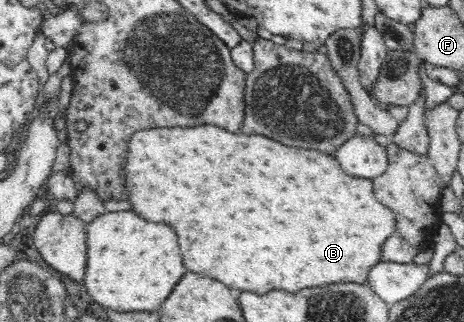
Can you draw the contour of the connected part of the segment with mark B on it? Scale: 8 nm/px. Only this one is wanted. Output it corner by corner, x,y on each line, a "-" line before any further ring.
214,125
204,127
186,127
186,129
150,129
136,132
130,138
127,145
127,164
125,165
125,186
127,195
132,202
133,210
148,221
164,221
178,233
180,251
184,257
186,269
194,273
211,277
222,282
230,289
240,289
244,292
264,294
272,289
284,289
290,293
296,293
306,287
318,287
324,283
358,283
369,285
369,269
378,263
382,263
383,243
394,236
395,213
385,205
382,205
375,196
373,180
352,177
343,172
339,161
334,155
318,150
304,148
292,149
282,142
272,141
268,137
260,135
234,135

